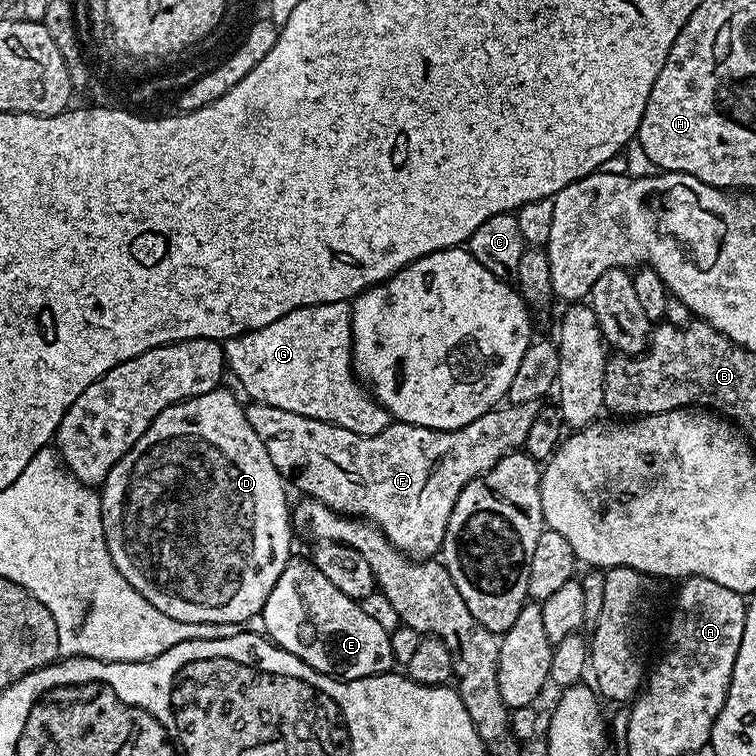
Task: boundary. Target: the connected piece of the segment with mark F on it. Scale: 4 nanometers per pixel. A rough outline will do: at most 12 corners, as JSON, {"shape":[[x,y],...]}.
{"shape":[[541,401],[373,436],[249,403],[289,485],[409,558],[523,449]]}

